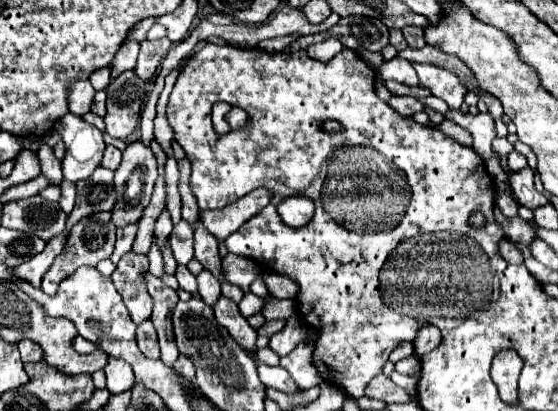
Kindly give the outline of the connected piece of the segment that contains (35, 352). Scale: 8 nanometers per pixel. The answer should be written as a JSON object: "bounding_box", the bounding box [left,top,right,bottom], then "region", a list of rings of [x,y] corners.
{"bounding_box":[18,339,44,363],"region":[[[30,339],[18,341],[18,349],[20,349],[20,353],[22,353],[22,361],[24,361],[24,363],[38,363],[38,361],[44,359],[42,347],[38,347],[38,343],[32,343]]]}

